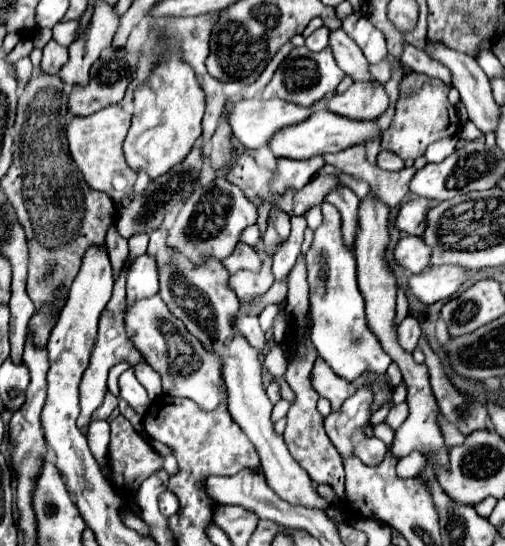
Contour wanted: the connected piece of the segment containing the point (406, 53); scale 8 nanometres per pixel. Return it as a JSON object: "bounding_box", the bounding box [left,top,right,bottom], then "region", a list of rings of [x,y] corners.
{"bounding_box":[399,46,451,86],"region":[[[407,46],[407,48],[403,50],[403,56],[401,56],[399,60],[401,60],[403,64],[411,66],[413,72],[421,72],[421,74],[427,74],[427,76],[431,76],[431,78],[439,78],[439,80],[443,80],[445,84],[451,86],[451,72],[449,72],[449,68],[445,68],[441,62],[431,60],[425,52],[419,52],[419,50]]]}

